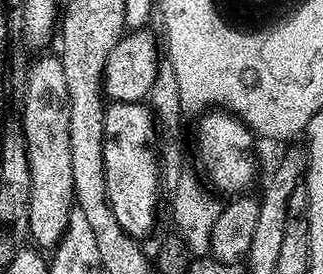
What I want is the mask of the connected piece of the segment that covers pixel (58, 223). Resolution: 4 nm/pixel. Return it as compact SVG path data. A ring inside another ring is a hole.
M39 54L27 68L23 76L23 109L19 112L17 123L23 130L29 154L29 174L33 174L33 191L29 194L29 230L30 243L39 250L53 250L61 242L69 226L69 218L75 208L73 190L73 165L69 155L69 89L65 83L63 61L58 55Z

